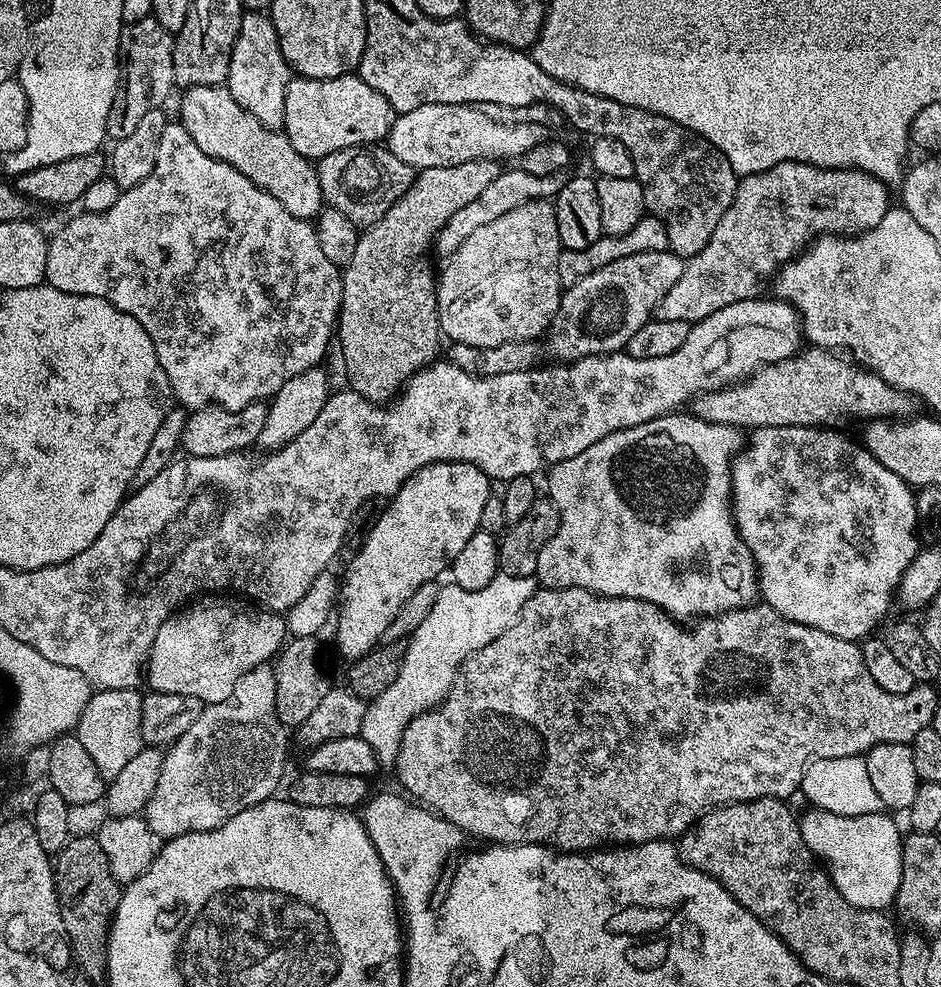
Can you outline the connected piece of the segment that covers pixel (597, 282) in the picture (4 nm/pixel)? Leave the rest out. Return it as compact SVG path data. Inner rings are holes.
M643 252L630 254L630 258L618 258L618 262L610 262L610 266L602 266L602 270L594 270L594 274L586 274L574 286L563 289L560 305L548 325L546 341L548 348L560 362L581 360L587 356L607 356L609 352L619 352L630 342L630 337L638 326L653 319L656 304L662 302L662 294L682 278L684 260L672 252Z

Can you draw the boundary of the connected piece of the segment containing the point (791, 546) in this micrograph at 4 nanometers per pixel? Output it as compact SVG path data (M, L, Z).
M762 426L751 429L746 443L735 453L732 461L732 511L736 521L736 529L740 531L744 544L750 550L752 559L758 569L758 592L763 603L788 620L810 626L814 630L826 630L826 634L834 634L834 638L846 638L857 642L871 637L880 623L885 623L884 615L888 607L894 604L900 579L905 570L914 562L916 553L921 551L922 543L916 537L918 517L916 515L916 495L905 480L898 478L894 470L886 470L874 454L865 450L863 443L847 440L842 433L828 426L807 428L806 426Z

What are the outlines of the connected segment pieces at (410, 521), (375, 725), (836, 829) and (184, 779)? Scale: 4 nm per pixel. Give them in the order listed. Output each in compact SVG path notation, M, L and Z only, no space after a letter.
M438 462L425 468L419 468L388 504L377 515L372 528L368 531L362 550L347 565L348 573L343 574L339 585L338 611L336 622L336 648L345 656L345 661L360 660L383 641L386 626L394 622L394 614L418 590L418 586L433 583L451 569L454 558L462 551L462 546L470 542L472 535L480 531L482 510L490 495L488 475L478 466L466 462Z
M502 571L497 572L490 586L482 586L482 590L462 590L451 582L441 587L438 602L434 602L422 626L406 641L398 678L375 696L364 711L360 735L370 742L381 765L395 765L406 726L410 726L415 716L441 704L467 656L473 656L482 646L490 646L536 593L537 587L535 576L511 576Z
M812 808L799 817L802 842L826 869L838 894L859 908L884 910L895 901L902 882L902 831L884 812L874 814L830 814Z
M260 664L254 670L242 674L238 678L238 686L230 690L230 698L217 704L207 705L202 714L198 714L198 719L186 734L182 734L174 743L164 752L164 761L162 762L162 774L158 774L158 786L154 786L154 794L150 794L150 802L144 807L142 813L145 822L150 826L150 830L158 838L171 838L181 836L187 832L209 832L234 818L234 814L242 814L250 806L258 806L264 800L271 800L277 795L276 787L280 784L280 779L284 776L284 763L288 760L288 740L290 744L290 732L286 725L280 721L276 713L276 673L268 664Z

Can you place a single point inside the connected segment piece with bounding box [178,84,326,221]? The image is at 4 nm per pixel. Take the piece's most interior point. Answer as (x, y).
(220, 127)

